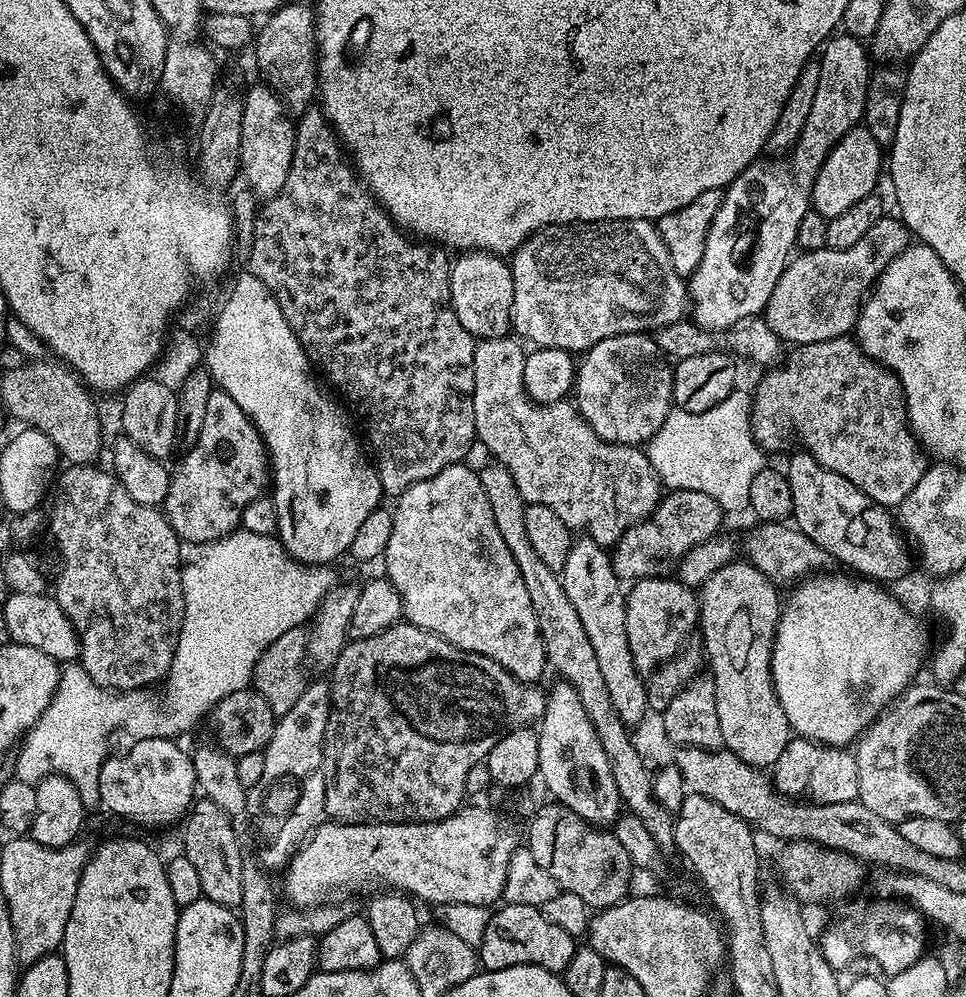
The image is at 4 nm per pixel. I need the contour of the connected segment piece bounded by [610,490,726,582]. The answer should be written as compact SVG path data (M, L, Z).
M672 490L667 493L657 504L656 509L652 512L647 520L632 524L622 534L622 538L611 549L612 565L614 574L621 582L635 582L637 580L649 580L655 576L667 577L668 572L679 565L681 558L694 546L706 542L711 536L717 535L721 531L720 523L726 519L726 513L723 508L718 506L710 494L698 494L698 490Z

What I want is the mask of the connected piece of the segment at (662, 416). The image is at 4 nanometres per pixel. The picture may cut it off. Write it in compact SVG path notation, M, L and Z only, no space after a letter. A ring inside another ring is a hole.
M631 332L602 338L579 357L574 385L576 409L598 438L611 444L647 445L673 411L673 371L651 335Z

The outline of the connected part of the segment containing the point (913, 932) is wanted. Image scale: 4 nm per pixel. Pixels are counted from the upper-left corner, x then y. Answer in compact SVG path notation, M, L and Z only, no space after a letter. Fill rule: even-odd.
M891 898L871 899L853 899L851 902L845 903L843 905L844 913L825 930L824 937L819 937L820 950L826 962L837 974L844 974L844 971L848 971L849 977L852 978L889 978L909 969L910 966L926 956L924 947L928 944L929 925L920 911L910 904L897 902Z

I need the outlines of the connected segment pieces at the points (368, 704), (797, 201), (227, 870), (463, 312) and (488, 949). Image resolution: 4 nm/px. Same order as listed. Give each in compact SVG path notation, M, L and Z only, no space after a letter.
M401 622L392 624L386 630L382 630L378 634L374 634L370 638L362 638L361 640L349 640L344 645L344 649L338 654L335 664L330 669L330 714L326 722L326 734L324 735L324 815L329 821L339 822L341 824L425 824L431 820L445 820L447 816L452 816L459 812L466 800L464 787L466 786L466 774L469 773L470 766L475 763L487 761L490 750L494 750L494 746L502 736L508 732L513 732L519 728L526 728L535 725L544 718L544 702L546 699L543 691L539 692L536 684L523 684L518 678L514 678L514 674L510 674L502 666L498 666L498 662L494 662L490 658L486 658L482 654L474 654L462 650L458 646L454 646L450 642L446 642L438 634L428 632L424 628L419 628L417 624Z
M847 34L833 35L823 45L819 57L818 91L814 94L810 118L806 118L806 127L791 152L779 158L757 160L742 170L742 174L738 174L738 178L734 178L734 182L730 182L724 189L722 206L718 206L718 214L714 214L714 222L710 222L710 234L706 234L706 251L702 253L702 262L698 262L698 270L694 270L687 281L690 316L699 328L723 334L735 324L759 317L770 302L775 284L782 277L796 248L798 226L812 208L812 191L818 170L822 170L822 162L826 162L832 147L863 121L870 75L868 60L869 49L861 41Z
M200 798L193 803L184 827L184 848L182 855L190 858L191 864L202 882L202 897L210 902L218 902L222 906L236 910L242 902L242 870L245 853L240 853L241 837L236 835L232 820L222 810L222 806L214 806L214 802Z
M464 250L451 261L450 294L458 322L477 341L509 335L513 331L514 282L512 266L495 252Z
M504 904L495 911L488 917L486 934L482 934L482 942L478 946L479 963L487 971L497 972L510 966L538 966L542 970L562 974L566 966L570 966L570 958L574 958L578 947L577 937L554 926L554 922L542 915L539 908Z

